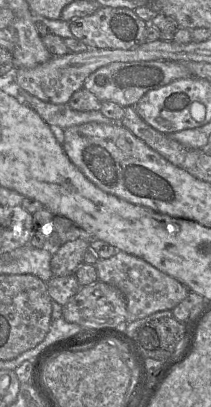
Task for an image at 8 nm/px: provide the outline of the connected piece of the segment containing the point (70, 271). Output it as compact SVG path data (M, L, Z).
M90 239L67 241L58 249L53 249L51 271L54 277L75 275L84 262L84 253L90 247Z

